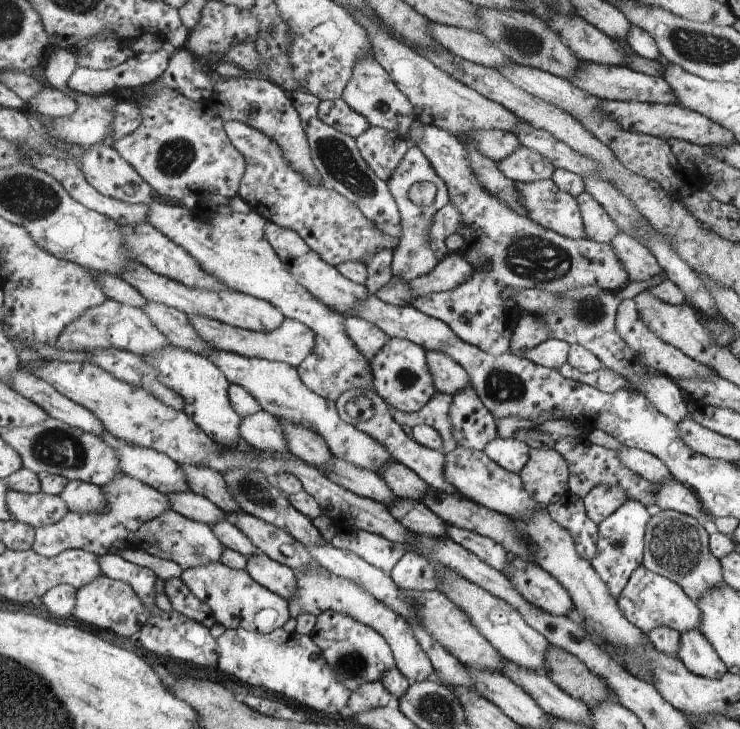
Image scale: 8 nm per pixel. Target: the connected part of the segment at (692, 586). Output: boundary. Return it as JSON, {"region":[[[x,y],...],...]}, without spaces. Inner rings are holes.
{"region":[[[657,509],[646,540],[643,565],[677,582],[694,602],[698,603],[703,596],[724,583],[722,563],[711,553],[710,535],[697,518],[673,509]]]}

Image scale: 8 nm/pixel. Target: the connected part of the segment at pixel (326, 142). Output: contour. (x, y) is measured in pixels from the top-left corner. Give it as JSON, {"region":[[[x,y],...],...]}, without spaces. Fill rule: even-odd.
{"region":[[[299,89],[291,95],[294,106],[298,108],[302,116],[303,127],[306,128],[307,140],[311,146],[313,164],[317,166],[322,176],[322,184],[349,198],[353,204],[357,204],[361,211],[379,226],[385,234],[391,234],[401,239],[403,236],[402,215],[398,208],[398,200],[391,193],[388,182],[379,178],[367,164],[359,150],[357,140],[350,135],[343,134],[333,126],[328,126],[320,118],[320,103],[322,102],[315,94]]]}

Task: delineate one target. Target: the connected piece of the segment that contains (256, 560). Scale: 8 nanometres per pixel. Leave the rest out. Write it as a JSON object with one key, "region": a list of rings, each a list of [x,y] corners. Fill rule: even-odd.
{"region":[[[253,554],[249,556],[247,571],[251,577],[287,602],[293,602],[295,594],[299,592],[298,576],[289,566],[277,562],[267,554]]]}

